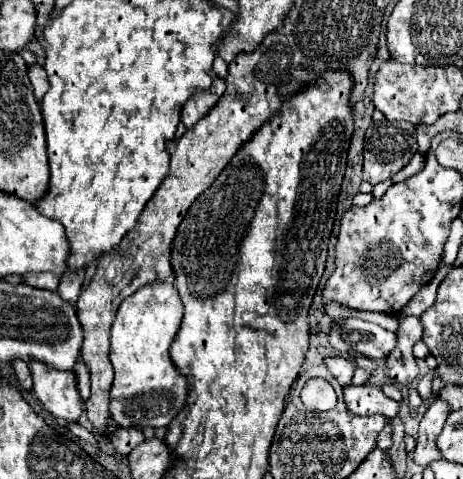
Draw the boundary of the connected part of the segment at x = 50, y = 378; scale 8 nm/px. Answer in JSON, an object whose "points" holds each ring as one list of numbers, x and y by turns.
{"points":[[39,360,29,362,29,372,33,376,33,392,43,402,43,406,57,418,77,422,83,400,77,390,75,374,71,370,49,368]]}

